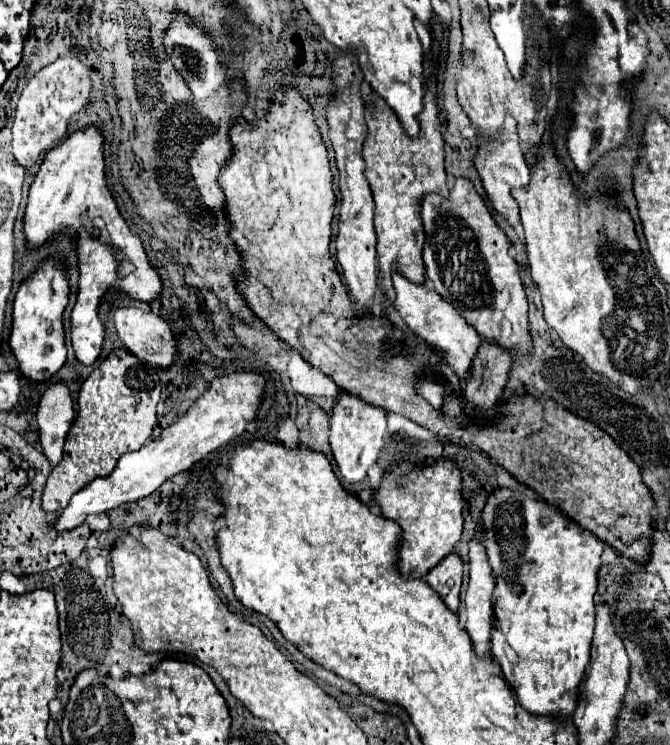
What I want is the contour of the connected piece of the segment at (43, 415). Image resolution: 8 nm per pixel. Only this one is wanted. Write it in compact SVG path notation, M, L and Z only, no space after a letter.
M63 383L51 385L37 407L39 439L43 455L51 465L57 465L63 455L63 443L69 433L71 423L75 421L75 409L69 395L69 389Z

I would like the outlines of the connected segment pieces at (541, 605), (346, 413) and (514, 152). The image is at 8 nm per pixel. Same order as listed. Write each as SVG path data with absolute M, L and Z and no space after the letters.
M495 487L489 495L481 511L481 523L485 527L483 545L497 581L493 593L493 657L499 661L501 669L505 669L505 681L513 687L519 703L529 713L565 721L571 717L571 701L577 701L579 683L589 663L595 625L593 597L597 593L597 573L605 543L593 533L583 531L577 523L565 519L555 507L503 487Z
M341 395L337 399L337 405L331 415L329 443L331 443L335 463L347 485L361 483L367 477L369 467L377 461L377 457L381 453L385 433L387 433L387 419L385 419L383 409L377 409L353 395Z
M507 117L505 119L507 123L503 123L503 137L499 141L491 141L491 143L481 143L479 139L479 151L477 151L477 157L475 157L475 167L481 175L481 181L483 181L483 187L487 191L487 197L493 205L493 209L497 213L501 213L501 217L513 227L517 229L519 227L519 209L517 209L517 203L511 195L513 189L517 187L527 187L529 183L529 167L525 163L525 153L521 151L521 145L519 145L519 139L517 139L517 129L515 129L515 119Z

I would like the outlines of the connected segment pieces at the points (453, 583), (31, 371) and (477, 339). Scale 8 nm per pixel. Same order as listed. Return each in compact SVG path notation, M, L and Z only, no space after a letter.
M447 555L437 567L433 567L425 581L439 593L439 597L445 601L445 605L457 613L459 607L459 591L463 581L463 561L457 555Z
M53 255L47 261L43 261L41 267L31 277L25 279L25 283L19 287L15 295L9 347L13 357L17 359L19 373L29 381L35 383L49 381L65 365L67 349L61 317L67 307L67 295L69 283L63 271L63 263L59 261L59 255Z
M397 269L393 271L393 287L397 291L395 309L403 317L403 321L409 325L409 329L419 335L427 345L441 351L443 361L453 369L453 373L459 379L467 379L467 371L471 369L471 359L475 359L479 345L483 343L481 335L475 331L475 327L469 327L469 323L445 301L431 285L413 285L407 281Z

